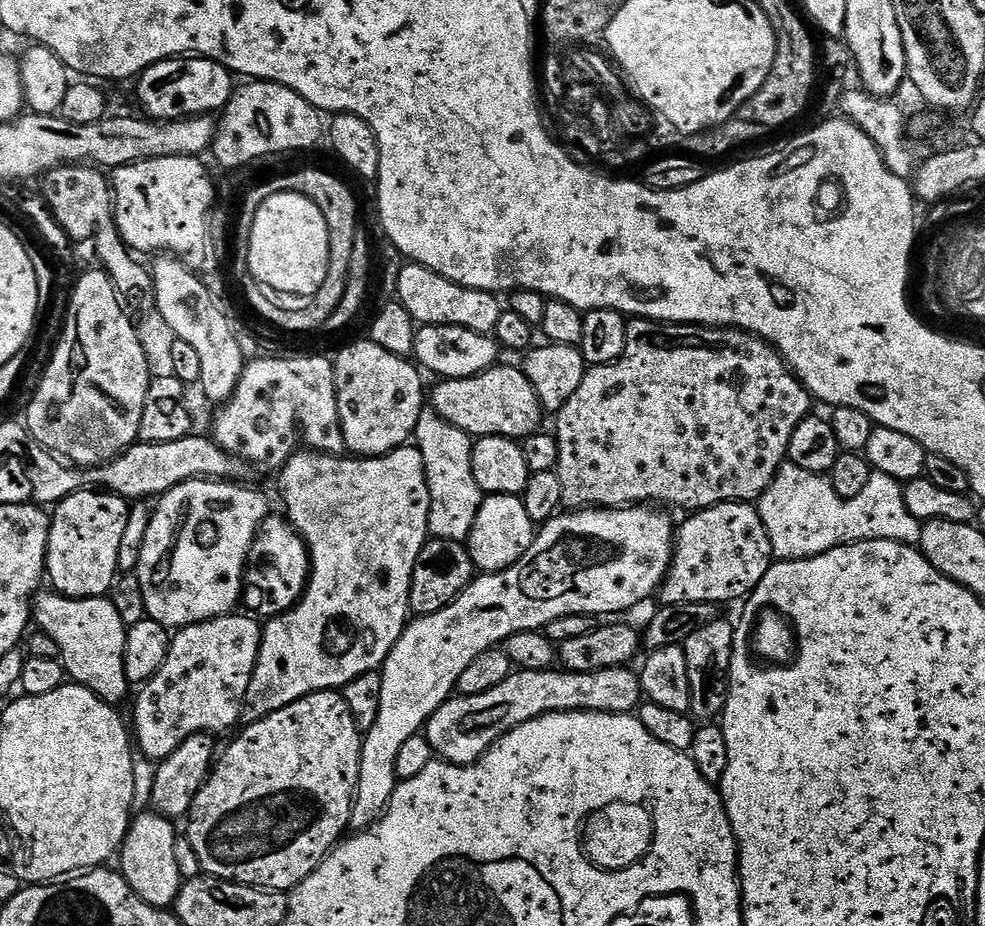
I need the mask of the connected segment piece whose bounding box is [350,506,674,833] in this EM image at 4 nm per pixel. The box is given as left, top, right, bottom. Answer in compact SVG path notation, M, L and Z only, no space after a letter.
M589 506L579 510L561 511L542 525L537 531L536 540L530 546L530 550L526 550L526 554L522 554L522 558L518 562L514 562L514 566L510 566L504 572L477 575L472 585L453 604L438 610L438 614L418 616L405 624L403 634L398 638L394 650L390 650L390 654L384 660L384 666L380 672L380 677L382 678L382 706L378 706L378 722L374 722L374 726L370 726L370 730L363 733L362 736L360 773L358 774L356 801L352 807L352 823L350 825L353 833L363 832L365 828L373 827L379 821L382 813L388 809L388 804L392 800L392 795L398 783L396 779L398 750L402 750L402 746L409 738L421 735L422 729L427 725L431 716L456 692L458 678L462 678L462 674L466 671L466 666L470 666L470 662L474 662L474 658L478 658L478 654L486 654L486 650L503 645L505 640L519 632L539 632L547 629L548 624L558 618L566 618L567 616L590 616L593 618L604 616L600 618L612 618L615 617L612 616L615 612L628 612L631 608L638 607L643 600L648 600L651 596L653 599L657 595L660 585L668 577L668 568L672 564L674 551L674 524L672 528L672 520L664 512L667 511L661 510L656 506L629 506L626 508L593 508Z

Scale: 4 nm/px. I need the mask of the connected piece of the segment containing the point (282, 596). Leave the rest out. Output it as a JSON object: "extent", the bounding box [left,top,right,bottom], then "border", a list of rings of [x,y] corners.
{"extent":[242,514,312,618],"border":[[[269,514],[260,525],[256,533],[256,541],[252,544],[252,556],[254,557],[254,568],[256,564],[256,584],[260,588],[249,587],[242,597],[242,604],[249,613],[260,618],[271,618],[281,616],[289,612],[295,604],[300,601],[308,585],[308,575],[312,573],[312,559],[308,557],[308,548],[302,537],[298,535],[295,528],[288,523],[283,515]]]}

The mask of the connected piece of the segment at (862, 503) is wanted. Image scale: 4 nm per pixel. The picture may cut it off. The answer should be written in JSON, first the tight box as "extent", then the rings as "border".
{"extent":[758,467,924,561],"border":[[[787,467],[776,472],[774,482],[760,495],[758,511],[770,534],[772,554],[777,561],[805,560],[859,540],[893,540],[919,545],[924,524],[906,510],[904,484],[886,474],[873,471],[866,490],[858,498],[843,500],[831,483],[821,488],[812,484],[788,484]]]}

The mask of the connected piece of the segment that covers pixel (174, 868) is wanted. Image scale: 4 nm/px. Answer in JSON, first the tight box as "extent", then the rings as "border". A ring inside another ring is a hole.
{"extent":[118,810,182,910],"border":[[[155,810],[147,811],[141,816],[139,813],[128,825],[128,833],[124,835],[124,843],[118,853],[118,868],[138,898],[150,906],[168,910],[175,905],[182,883],[178,858],[174,858],[174,846],[178,839],[177,825]]]}

